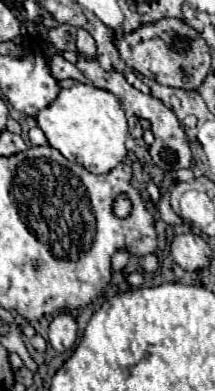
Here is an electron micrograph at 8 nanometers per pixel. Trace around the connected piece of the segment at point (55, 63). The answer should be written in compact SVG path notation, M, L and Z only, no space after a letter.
M54 54L50 58L50 70L52 70L52 76L56 80L64 80L64 78L72 78L76 82L82 82L82 84L90 84L90 80L74 66L70 64L68 60L64 60L60 54Z

